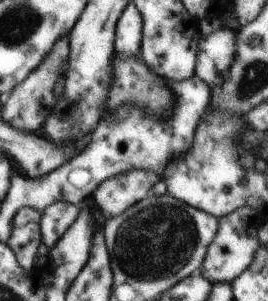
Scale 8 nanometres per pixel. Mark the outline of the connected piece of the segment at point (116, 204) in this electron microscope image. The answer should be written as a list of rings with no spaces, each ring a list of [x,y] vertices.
[[[129,170],[110,180],[104,180],[93,192],[92,198],[106,219],[122,214],[143,198],[160,178],[150,170]]]

